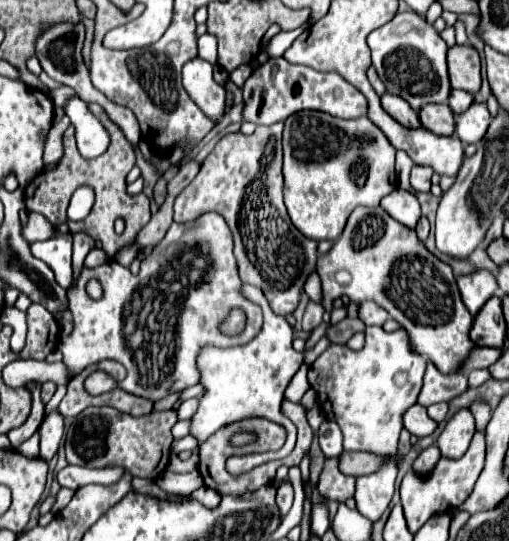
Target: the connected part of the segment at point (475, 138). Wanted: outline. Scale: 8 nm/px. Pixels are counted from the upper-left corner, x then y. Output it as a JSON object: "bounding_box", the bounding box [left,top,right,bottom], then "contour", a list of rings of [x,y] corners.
{"bounding_box":[455,102,491,144],"contour":[[[473,102],[467,112],[463,112],[461,116],[455,118],[455,122],[457,122],[455,134],[461,138],[461,142],[463,144],[477,144],[485,136],[487,128],[491,124],[487,104]]]}

